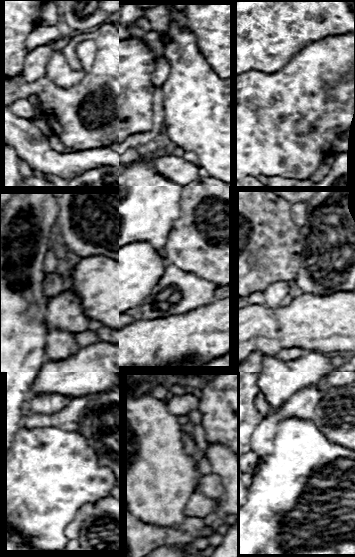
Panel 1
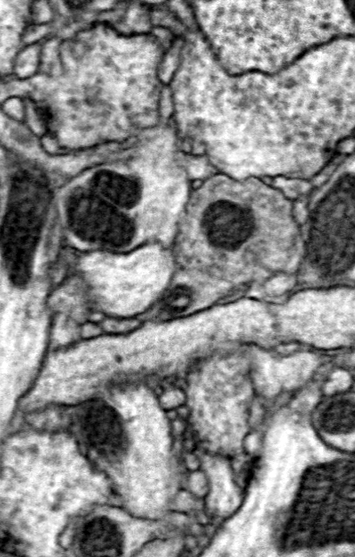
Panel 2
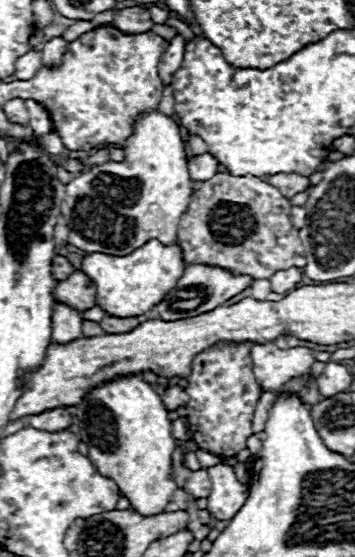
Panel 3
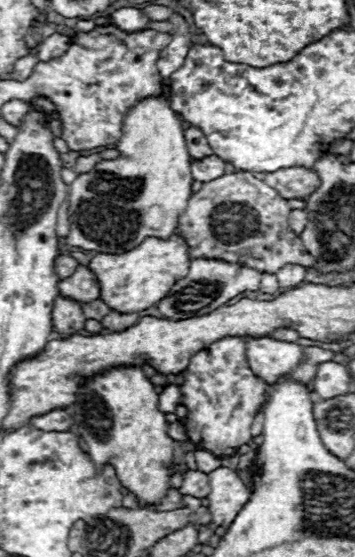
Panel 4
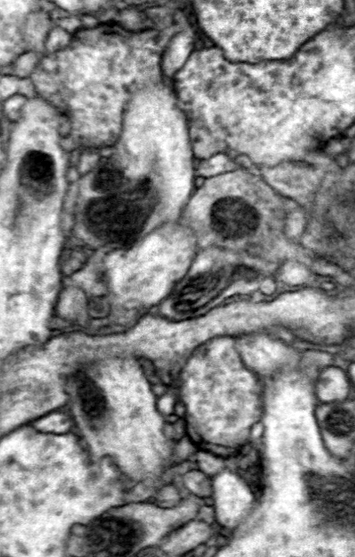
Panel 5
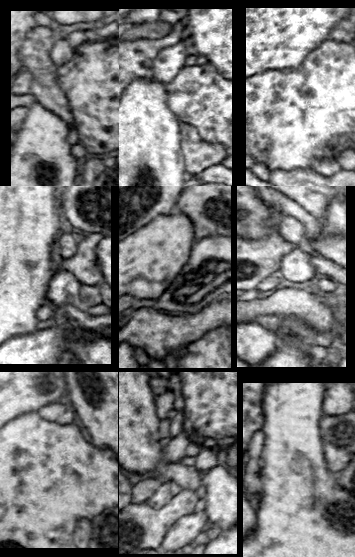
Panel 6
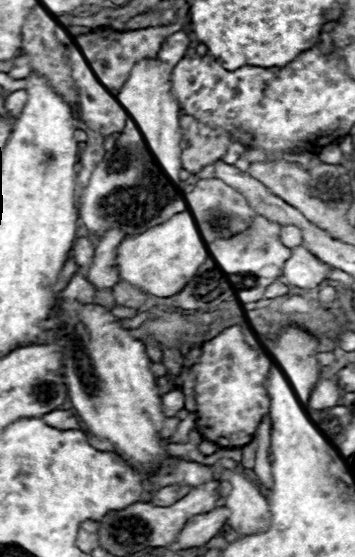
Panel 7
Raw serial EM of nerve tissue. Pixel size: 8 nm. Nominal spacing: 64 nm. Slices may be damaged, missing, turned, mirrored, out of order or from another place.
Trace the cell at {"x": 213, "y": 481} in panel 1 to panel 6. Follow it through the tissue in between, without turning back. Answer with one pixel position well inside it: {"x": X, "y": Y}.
{"x": 188, "y": 478}

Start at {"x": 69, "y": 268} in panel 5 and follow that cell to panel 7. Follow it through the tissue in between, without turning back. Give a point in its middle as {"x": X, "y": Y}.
{"x": 83, "y": 251}

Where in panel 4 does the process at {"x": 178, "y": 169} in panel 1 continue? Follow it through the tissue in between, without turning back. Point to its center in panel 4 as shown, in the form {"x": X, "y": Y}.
{"x": 210, "y": 168}

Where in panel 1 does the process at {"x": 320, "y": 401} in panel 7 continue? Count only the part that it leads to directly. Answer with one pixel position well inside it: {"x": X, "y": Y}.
{"x": 339, "y": 376}

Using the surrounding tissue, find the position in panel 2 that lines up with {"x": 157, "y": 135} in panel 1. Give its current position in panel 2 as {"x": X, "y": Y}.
{"x": 165, "y": 131}

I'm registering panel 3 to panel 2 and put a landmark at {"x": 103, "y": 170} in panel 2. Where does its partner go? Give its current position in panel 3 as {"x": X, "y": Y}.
{"x": 104, "y": 171}

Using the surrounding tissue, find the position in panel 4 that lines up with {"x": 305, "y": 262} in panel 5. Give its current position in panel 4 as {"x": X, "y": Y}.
{"x": 308, "y": 260}

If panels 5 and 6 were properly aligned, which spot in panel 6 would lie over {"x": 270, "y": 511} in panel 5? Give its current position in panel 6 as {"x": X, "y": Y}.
{"x": 266, "y": 519}

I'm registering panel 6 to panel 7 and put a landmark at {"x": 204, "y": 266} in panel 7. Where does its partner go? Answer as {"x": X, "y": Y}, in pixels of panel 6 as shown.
{"x": 189, "y": 266}

